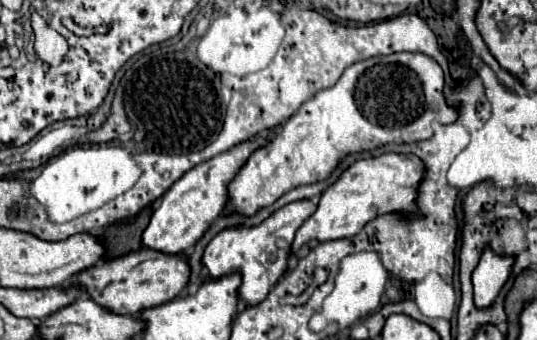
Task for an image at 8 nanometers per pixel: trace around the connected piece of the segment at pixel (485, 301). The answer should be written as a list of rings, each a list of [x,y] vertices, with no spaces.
[[[485,247],[477,267],[473,269],[473,301],[477,309],[491,307],[507,283],[515,265],[513,255],[499,255],[491,247]]]

